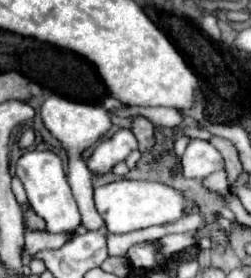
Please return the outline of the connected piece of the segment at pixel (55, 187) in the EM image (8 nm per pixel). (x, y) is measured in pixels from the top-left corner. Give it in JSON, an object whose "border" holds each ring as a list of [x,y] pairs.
{"border":[[[27,151],[17,161],[17,177],[21,179],[31,209],[45,221],[45,227],[49,233],[63,233],[77,237],[85,233],[87,229],[81,225],[81,215],[77,209],[77,203],[73,201],[71,187],[65,179],[65,173],[61,171],[61,159],[51,151]]]}

